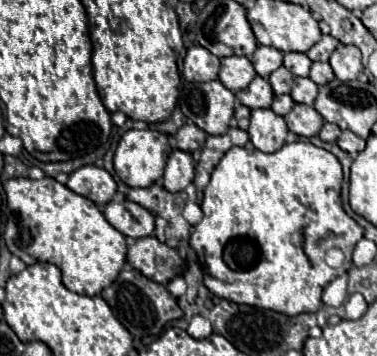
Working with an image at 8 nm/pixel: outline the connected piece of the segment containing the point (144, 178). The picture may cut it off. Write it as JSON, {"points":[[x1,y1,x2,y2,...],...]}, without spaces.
{"points":[[133,128,123,134,123,138,115,150,115,158,113,158,115,172,125,184,131,184,133,188,145,188,147,184,161,180,169,154,171,154,171,146,169,146,169,138,165,134,161,134,157,130,149,130,149,128,145,128,145,130]]}

